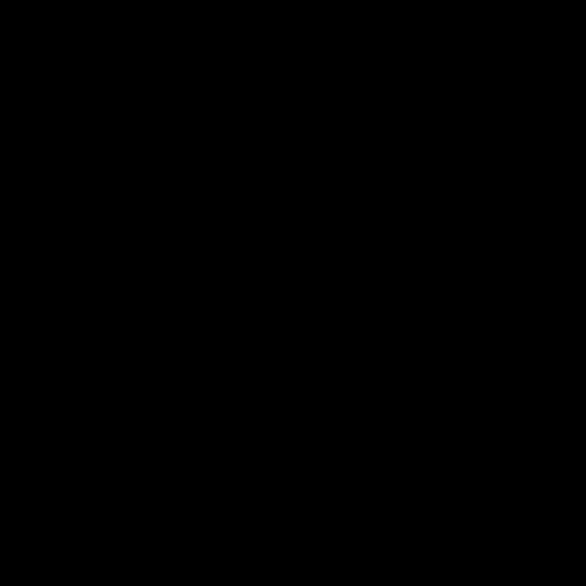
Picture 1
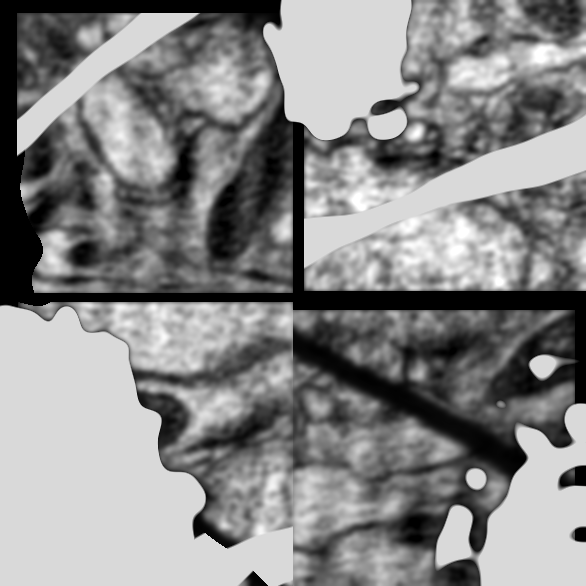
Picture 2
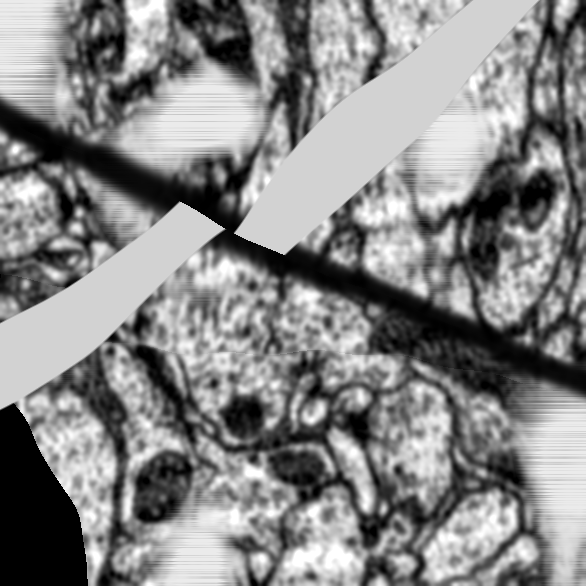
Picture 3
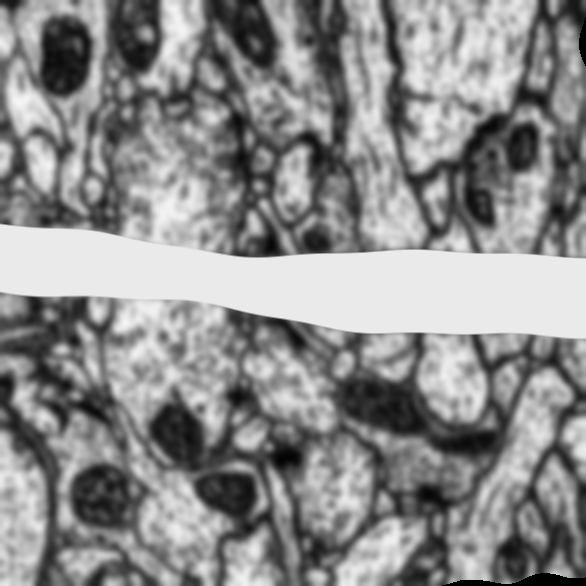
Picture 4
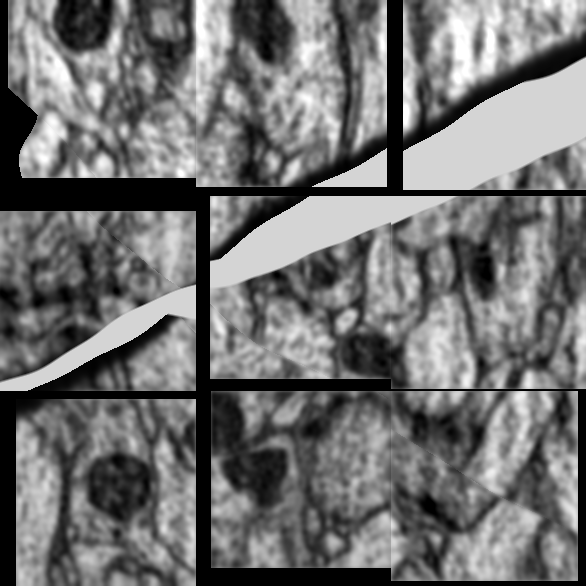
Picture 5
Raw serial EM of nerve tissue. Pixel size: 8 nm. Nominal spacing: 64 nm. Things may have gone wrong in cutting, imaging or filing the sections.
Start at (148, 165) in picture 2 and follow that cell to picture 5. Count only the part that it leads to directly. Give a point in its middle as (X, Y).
(390, 543)

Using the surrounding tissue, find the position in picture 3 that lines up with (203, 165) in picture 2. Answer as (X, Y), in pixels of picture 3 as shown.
(489, 440)

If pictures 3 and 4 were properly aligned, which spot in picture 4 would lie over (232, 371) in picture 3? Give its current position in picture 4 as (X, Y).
(162, 389)

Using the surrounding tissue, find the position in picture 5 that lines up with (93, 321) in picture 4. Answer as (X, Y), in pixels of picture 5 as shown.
(132, 296)

